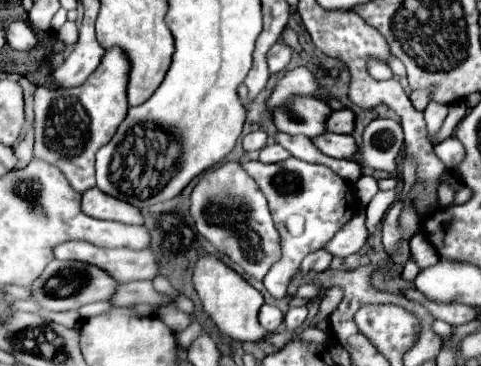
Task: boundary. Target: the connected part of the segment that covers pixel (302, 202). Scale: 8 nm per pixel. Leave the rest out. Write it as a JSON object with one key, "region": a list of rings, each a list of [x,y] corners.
{"region":[[[288,158],[278,164],[246,162],[242,166],[266,194],[274,224],[280,232],[282,258],[268,270],[264,286],[274,298],[284,298],[286,288],[298,272],[304,256],[314,250],[320,250],[356,214],[358,208],[354,204],[354,194],[346,180],[342,180],[328,166],[322,164]]]}

